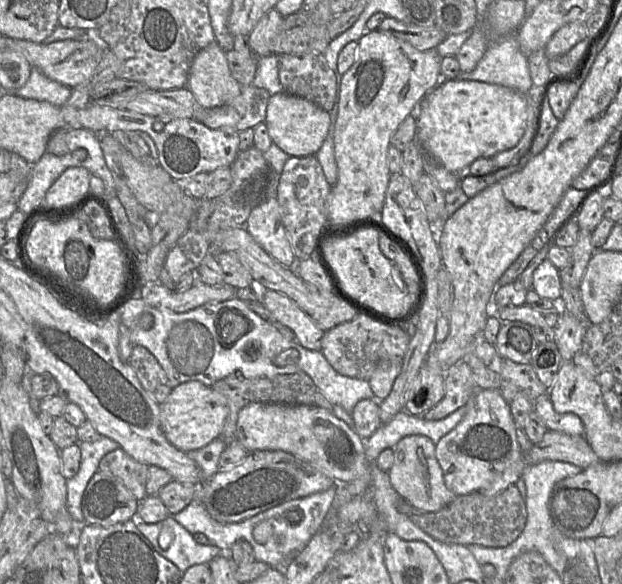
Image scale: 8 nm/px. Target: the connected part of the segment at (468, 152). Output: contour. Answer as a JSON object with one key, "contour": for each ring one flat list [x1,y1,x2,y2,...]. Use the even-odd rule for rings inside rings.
{"contour":[[448,79,430,91,422,100,417,120,417,143,422,150,448,171,460,178,470,175,469,166,479,158,492,158,515,147,524,135,528,96,511,88,473,80]]}

